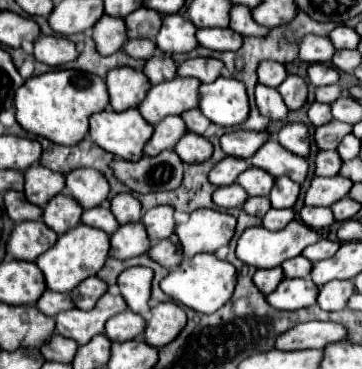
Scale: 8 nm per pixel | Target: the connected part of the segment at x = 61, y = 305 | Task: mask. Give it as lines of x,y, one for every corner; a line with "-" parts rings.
46,289
46,291
42,293
42,297
36,301
36,307
38,307
38,311
42,311
44,315
54,317
56,313
66,311
66,309
72,309
74,305
72,305
72,301
70,301
70,297
68,297
66,293
56,293
56,291

